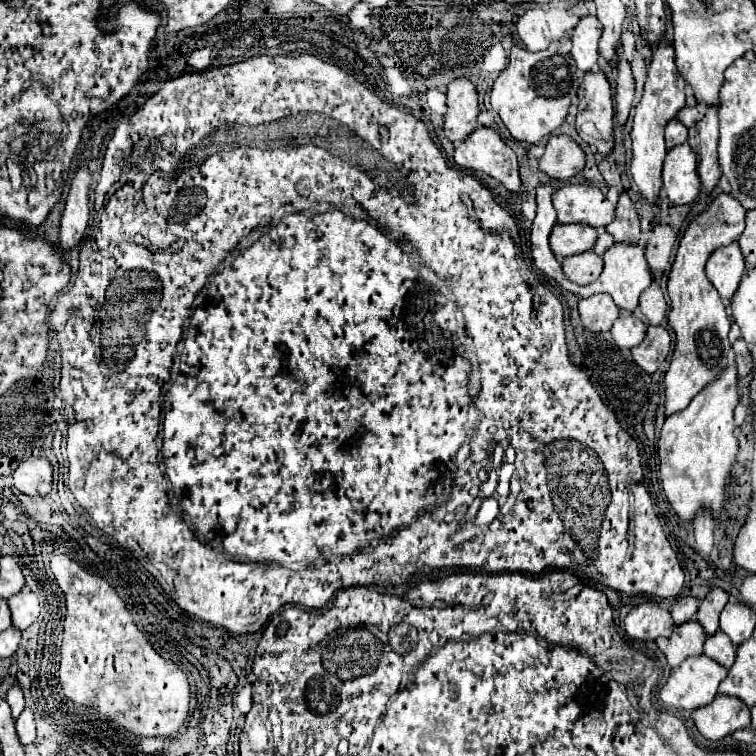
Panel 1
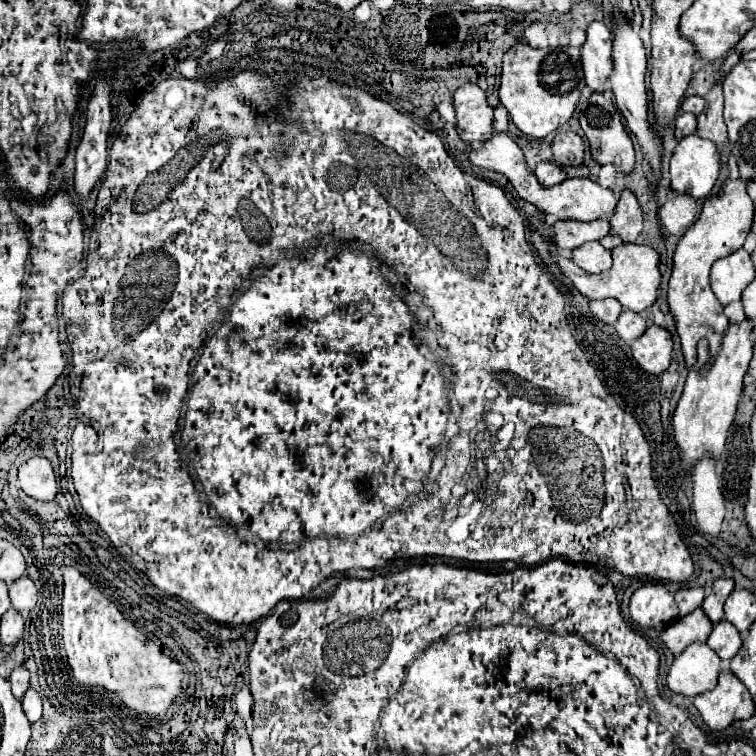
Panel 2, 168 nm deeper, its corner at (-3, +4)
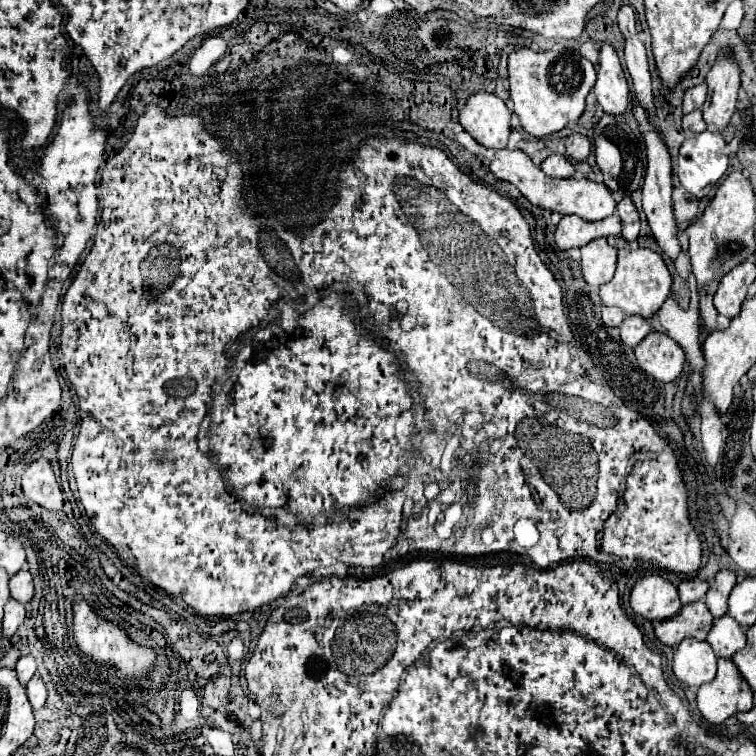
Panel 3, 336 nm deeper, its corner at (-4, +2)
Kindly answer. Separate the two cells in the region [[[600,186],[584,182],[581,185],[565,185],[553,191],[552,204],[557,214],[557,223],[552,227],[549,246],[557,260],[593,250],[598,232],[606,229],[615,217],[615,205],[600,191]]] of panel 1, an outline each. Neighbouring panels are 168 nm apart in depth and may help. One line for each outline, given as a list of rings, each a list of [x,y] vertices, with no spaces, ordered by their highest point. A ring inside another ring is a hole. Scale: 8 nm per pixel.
[[[585,181],[581,185],[565,185],[553,191],[551,199],[557,214],[557,223],[587,224],[587,226],[593,226],[598,232],[606,229],[606,226],[614,220],[615,205],[611,204],[600,190],[600,186]]]
[[[556,223],[549,236],[549,246],[557,260],[593,250],[598,231],[587,224]]]

